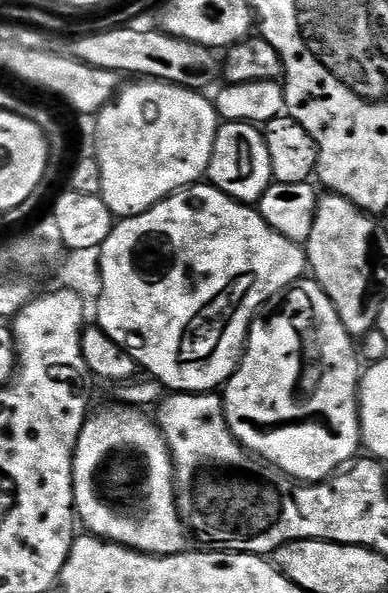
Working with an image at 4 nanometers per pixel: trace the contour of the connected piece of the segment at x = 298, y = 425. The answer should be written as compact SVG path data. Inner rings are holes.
M300 280L294 282L290 288L283 290L263 305L262 310L251 321L251 327L247 333L247 349L243 351L243 359L238 368L227 382L222 391L223 414L227 418L227 426L231 434L244 448L263 462L277 467L281 473L294 478L296 482L323 482L330 478L340 468L346 467L360 453L361 439L359 437L359 380L361 377L360 355L357 353L356 339L341 324L341 316L337 316L337 308L325 296L323 289L314 280Z

